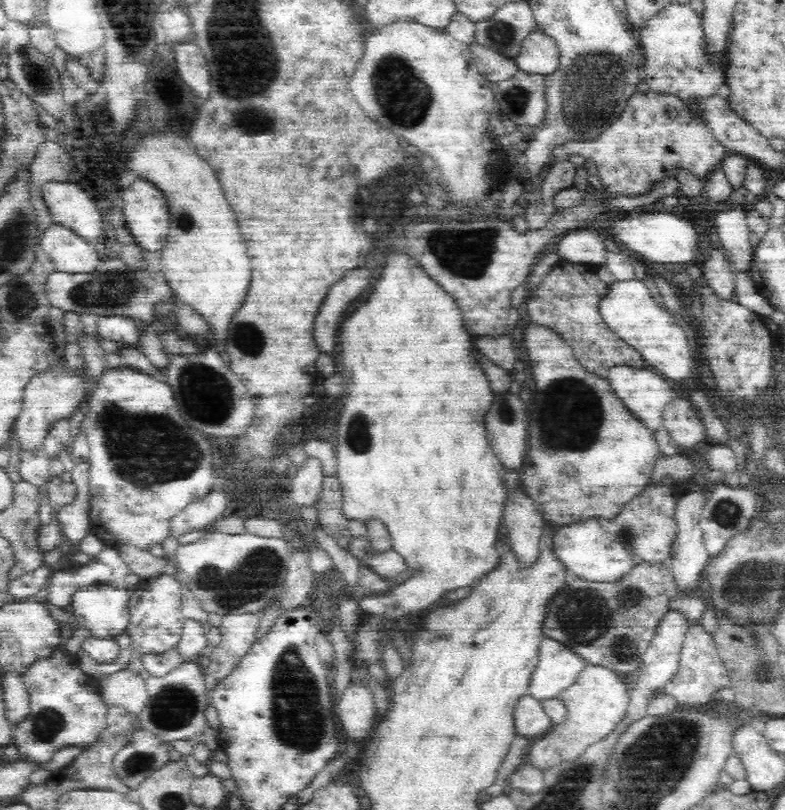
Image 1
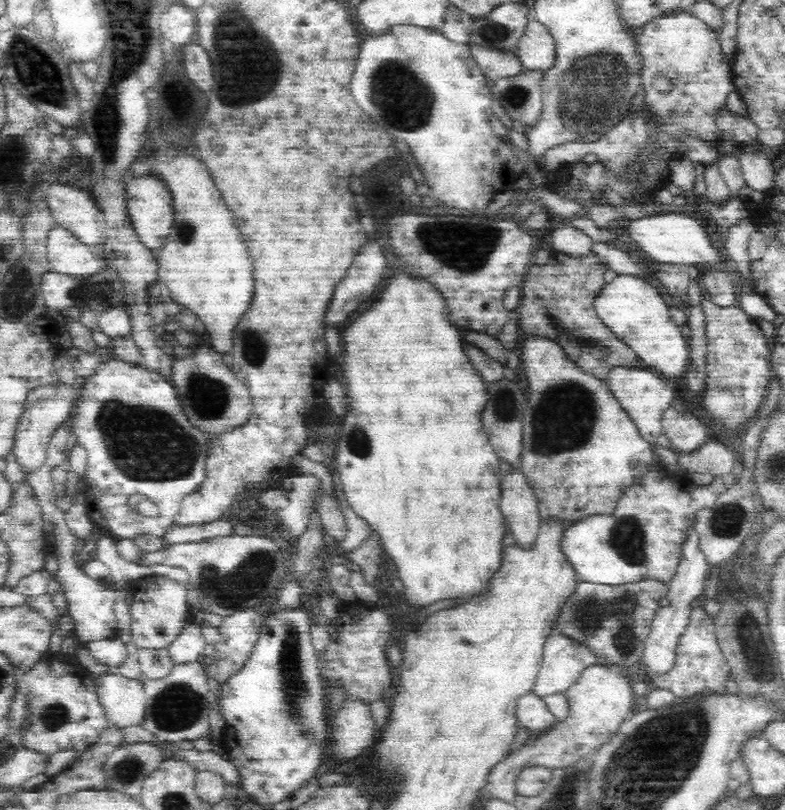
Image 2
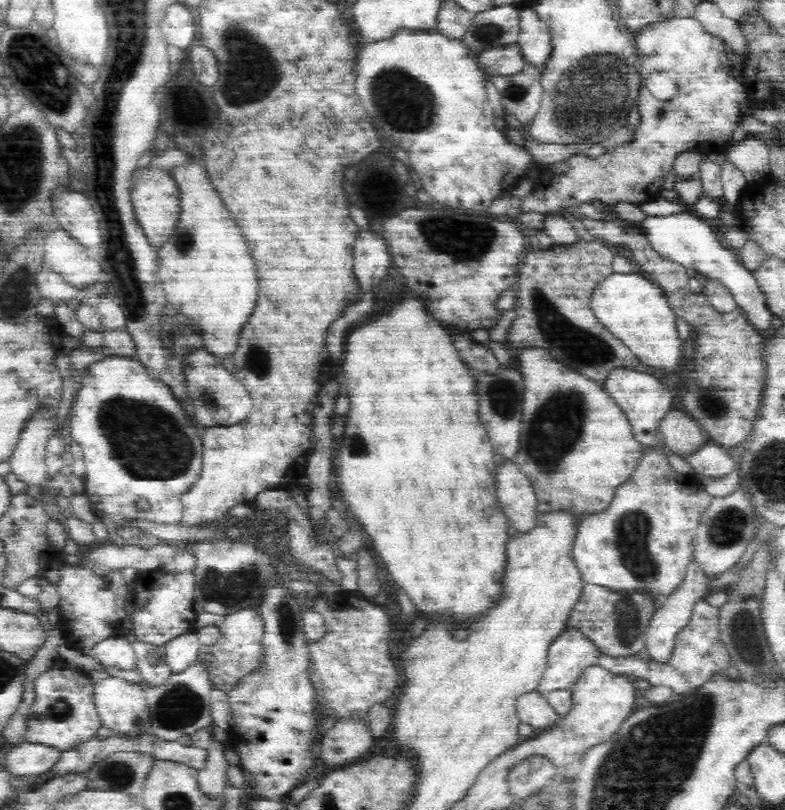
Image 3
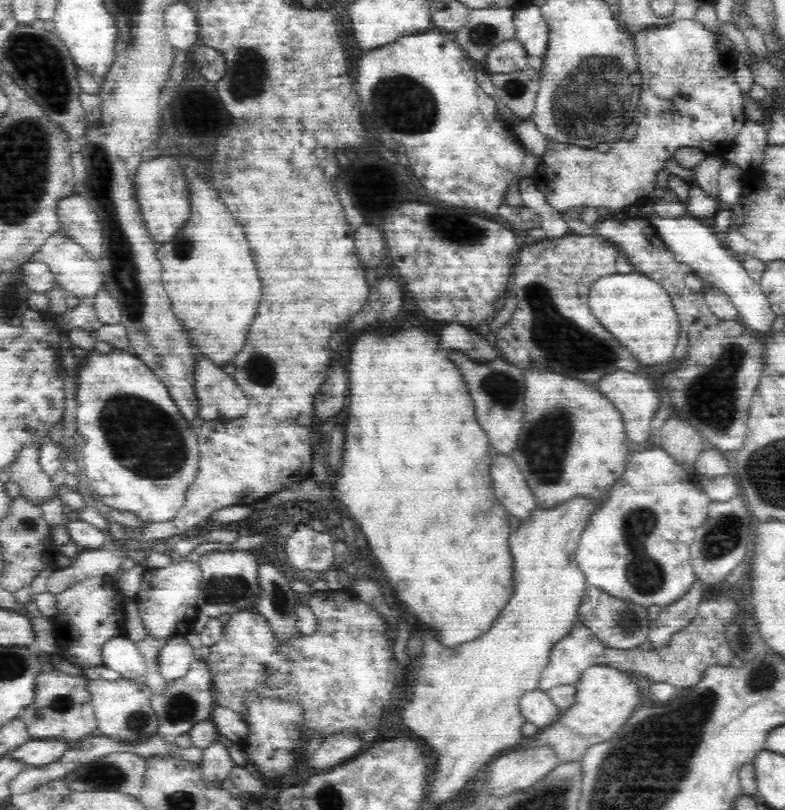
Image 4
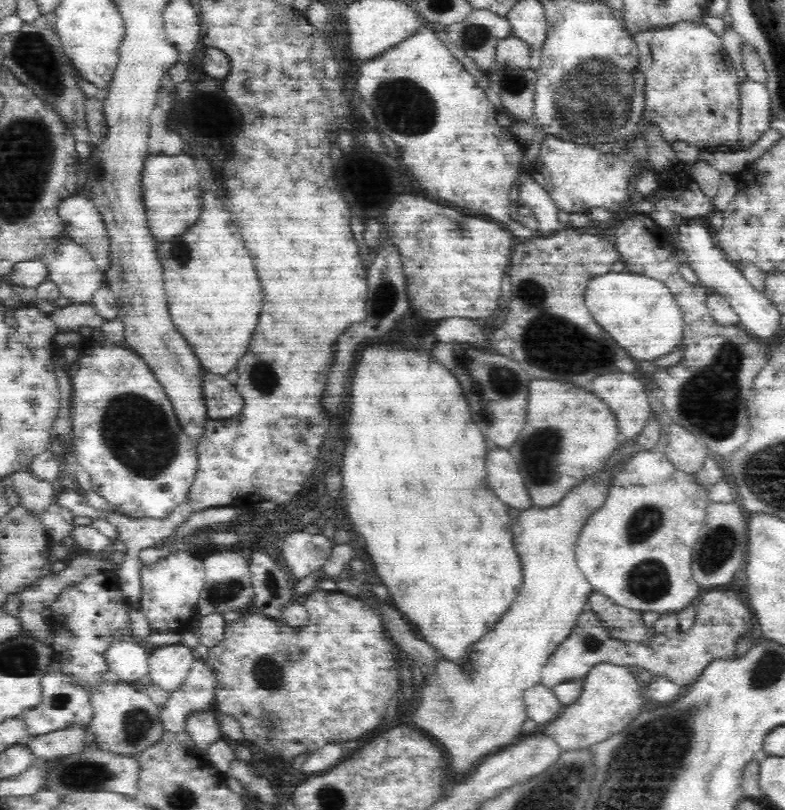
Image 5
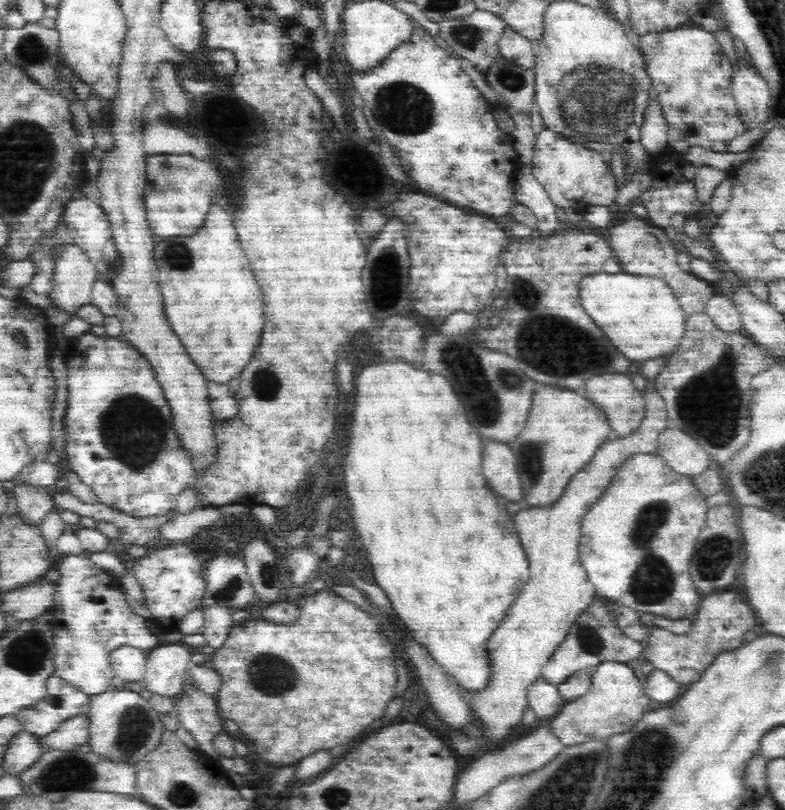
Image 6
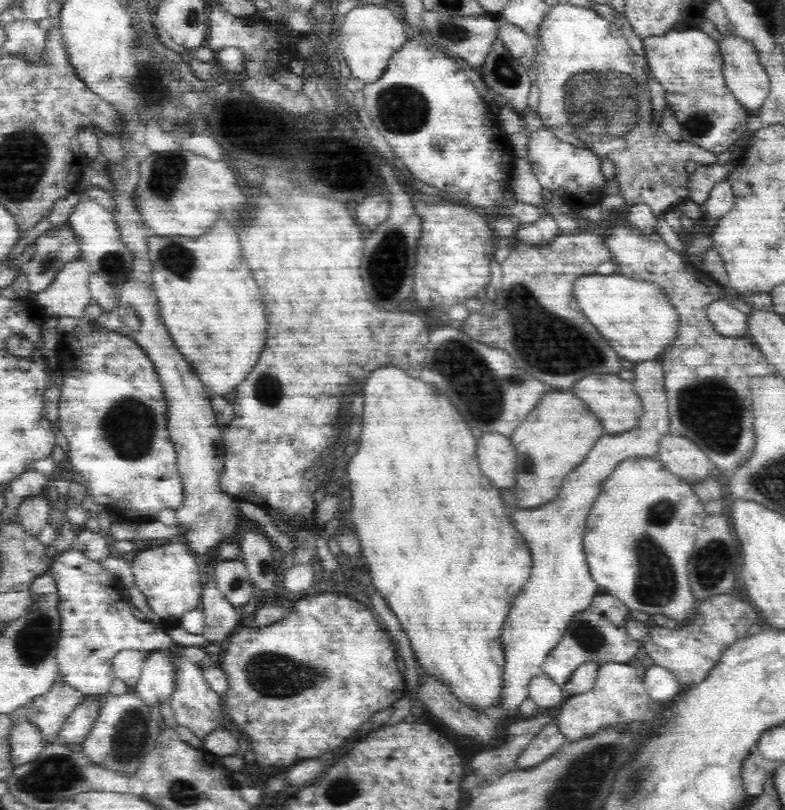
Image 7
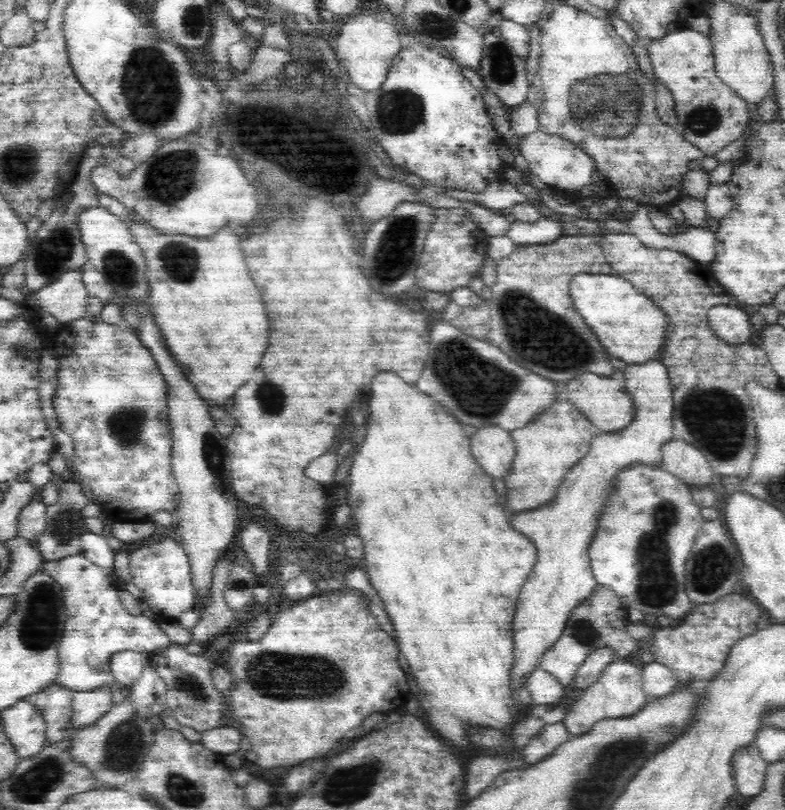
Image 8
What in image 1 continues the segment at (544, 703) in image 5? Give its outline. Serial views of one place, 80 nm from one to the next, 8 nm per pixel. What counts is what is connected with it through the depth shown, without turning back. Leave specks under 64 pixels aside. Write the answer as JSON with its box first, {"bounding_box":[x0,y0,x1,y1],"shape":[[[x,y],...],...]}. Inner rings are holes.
{"bounding_box":[512,693,553,742],"shape":[[[528,693],[518,698],[512,719],[515,735],[522,736],[530,742],[544,737],[553,726],[544,713],[541,702]]]}

